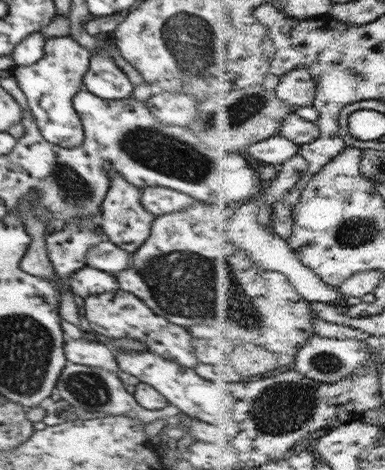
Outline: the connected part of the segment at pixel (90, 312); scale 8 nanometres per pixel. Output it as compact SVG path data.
M122 291L104 292L84 299L85 317L93 330L109 339L130 337L146 344L147 352L155 353L168 361L189 369L198 365L198 360L191 347L193 332L183 326L167 321L165 317L155 315L155 312L135 295Z

